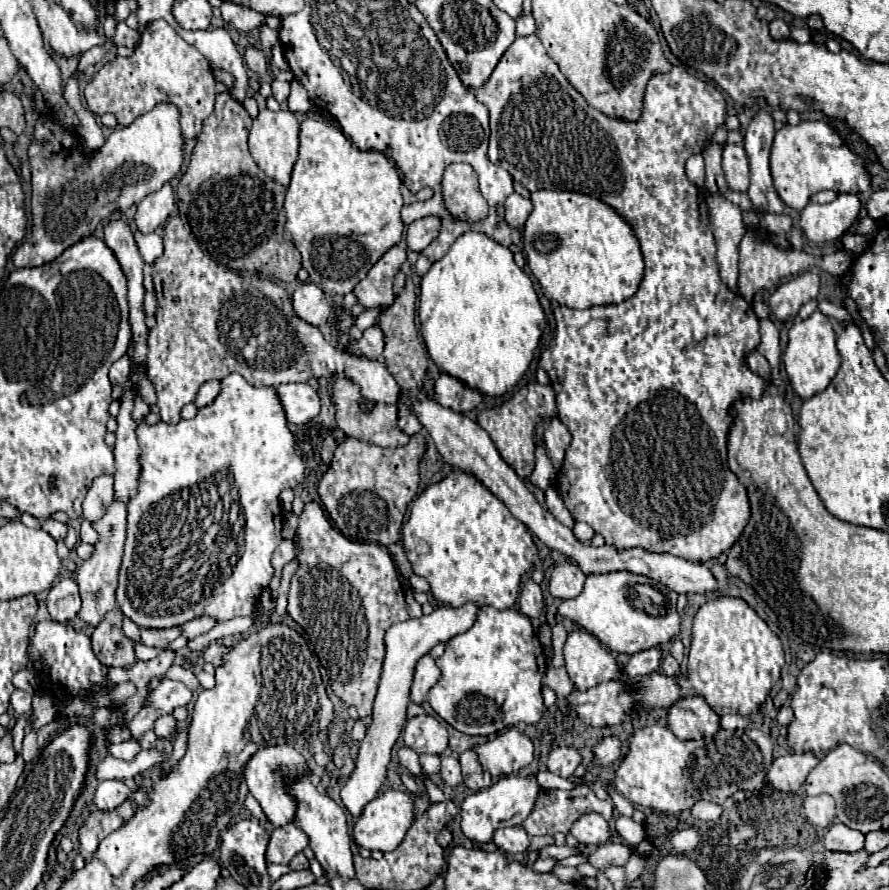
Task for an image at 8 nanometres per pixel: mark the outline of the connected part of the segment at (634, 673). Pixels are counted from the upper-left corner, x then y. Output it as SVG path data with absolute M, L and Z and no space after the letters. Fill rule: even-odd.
M652 647L652 649L646 649L646 651L634 653L630 657L630 661L626 663L624 671L630 677L644 677L644 675L650 675L650 673L656 673L660 669L662 657L664 657L664 653L662 653L660 647Z

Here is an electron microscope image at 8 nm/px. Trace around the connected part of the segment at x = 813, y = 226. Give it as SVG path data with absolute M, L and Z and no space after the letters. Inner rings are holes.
M840 193L832 203L808 203L800 215L800 229L814 243L842 237L860 217L862 203L854 193Z

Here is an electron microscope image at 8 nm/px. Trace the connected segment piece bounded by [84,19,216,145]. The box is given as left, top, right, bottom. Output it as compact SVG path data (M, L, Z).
M158 19L146 25L136 51L130 57L116 57L88 81L84 95L88 109L94 115L114 113L122 127L154 109L160 101L170 101L180 109L182 133L186 145L190 145L198 137L202 121L214 111L214 85L210 61L188 45L164 19Z

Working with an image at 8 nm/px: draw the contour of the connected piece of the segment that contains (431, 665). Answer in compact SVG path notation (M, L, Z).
M424 655L416 665L414 683L410 689L410 703L416 703L416 705L424 703L428 691L436 685L438 677L440 677L440 671L438 671L434 659L430 655Z

